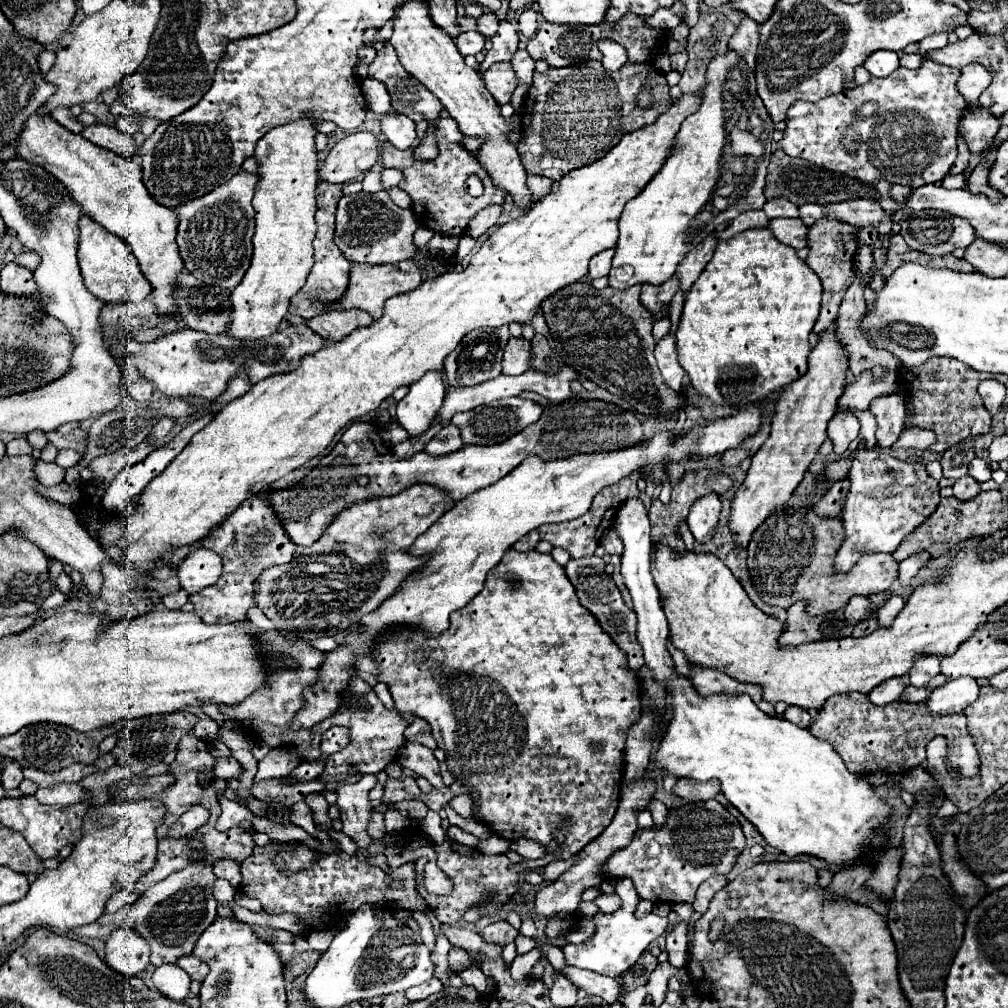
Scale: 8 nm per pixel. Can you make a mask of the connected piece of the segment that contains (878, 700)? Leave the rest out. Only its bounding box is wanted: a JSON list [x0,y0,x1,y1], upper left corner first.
[868,676,906,706]

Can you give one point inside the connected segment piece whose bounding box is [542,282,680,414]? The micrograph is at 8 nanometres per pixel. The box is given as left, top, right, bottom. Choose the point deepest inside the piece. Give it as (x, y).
(606, 335)

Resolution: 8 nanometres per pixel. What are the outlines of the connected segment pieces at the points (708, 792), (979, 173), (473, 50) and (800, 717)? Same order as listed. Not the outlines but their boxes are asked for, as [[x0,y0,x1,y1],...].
[[674,778,720,802],[966,160,1002,200],[456,32,484,56],[782,706,812,728]]

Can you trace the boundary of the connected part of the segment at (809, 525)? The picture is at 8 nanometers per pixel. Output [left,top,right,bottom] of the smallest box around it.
[748,506,898,616]

